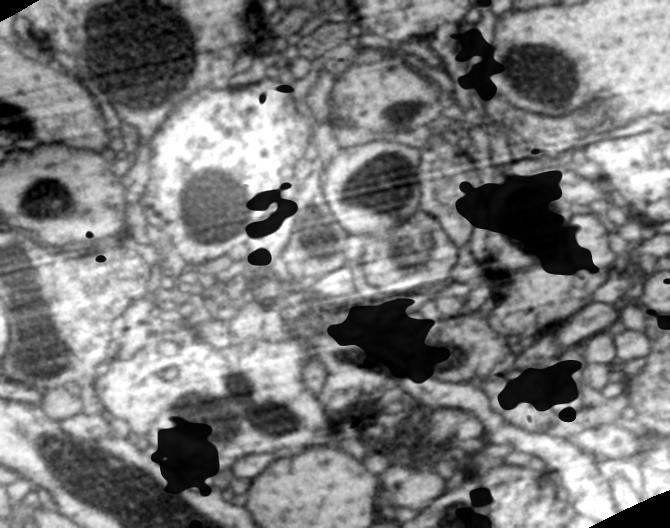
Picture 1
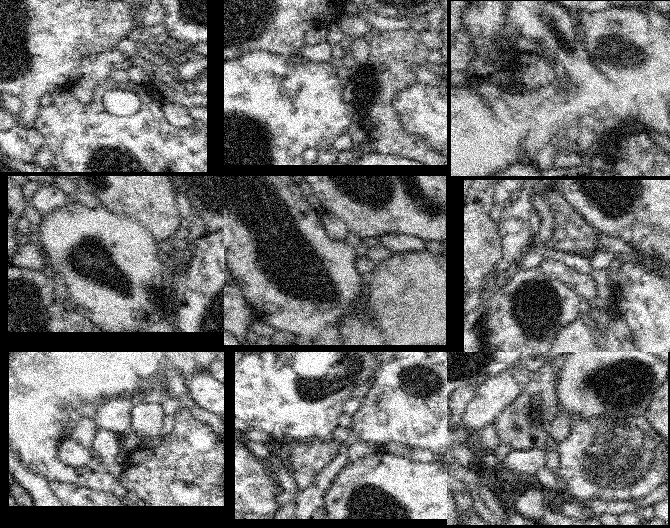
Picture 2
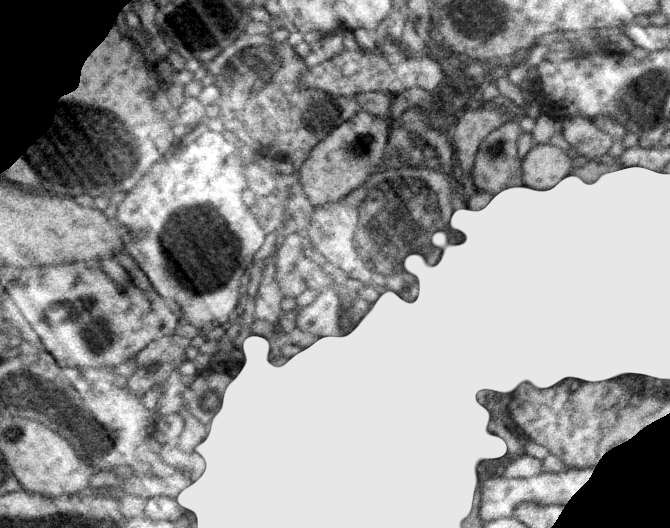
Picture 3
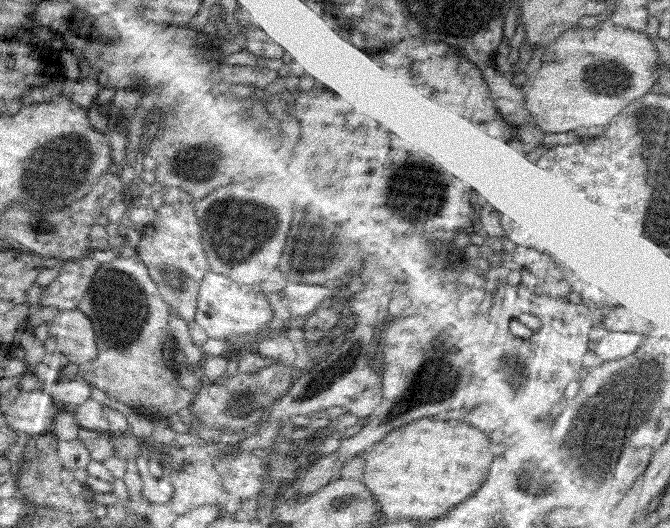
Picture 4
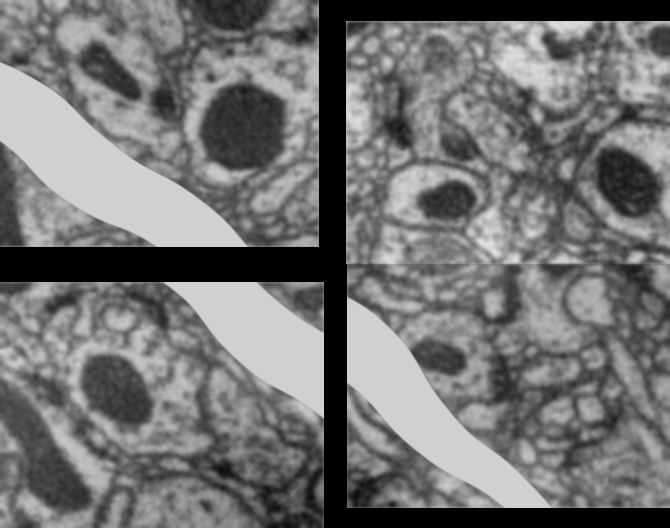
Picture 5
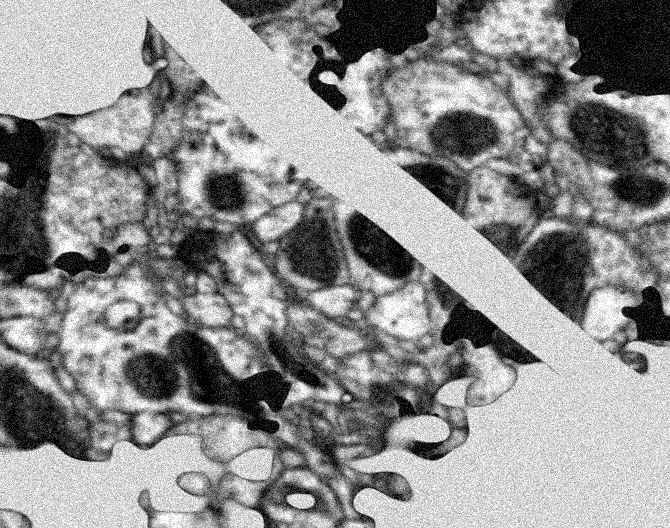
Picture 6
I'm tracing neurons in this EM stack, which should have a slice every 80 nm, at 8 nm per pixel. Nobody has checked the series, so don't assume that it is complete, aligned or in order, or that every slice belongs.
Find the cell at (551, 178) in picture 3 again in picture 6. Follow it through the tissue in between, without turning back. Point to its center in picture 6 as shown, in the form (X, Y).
(606, 312)

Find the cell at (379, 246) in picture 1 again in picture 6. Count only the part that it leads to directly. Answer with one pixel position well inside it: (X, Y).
(404, 314)

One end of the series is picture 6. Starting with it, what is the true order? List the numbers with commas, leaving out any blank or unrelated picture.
6, 4, 1, 2, 5, 3

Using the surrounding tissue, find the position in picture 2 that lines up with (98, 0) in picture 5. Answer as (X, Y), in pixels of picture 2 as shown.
(92, 200)

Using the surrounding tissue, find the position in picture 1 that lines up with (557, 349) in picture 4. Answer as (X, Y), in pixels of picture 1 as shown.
(145, 408)

